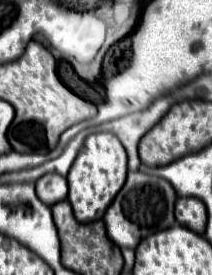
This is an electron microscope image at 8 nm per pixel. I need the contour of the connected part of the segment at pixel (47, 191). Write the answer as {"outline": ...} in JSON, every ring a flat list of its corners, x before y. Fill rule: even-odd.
{"outline":[[48,173,36,181,36,193,42,203,54,205,54,203,66,199,68,181,66,181,66,177,62,177,58,173]]}

